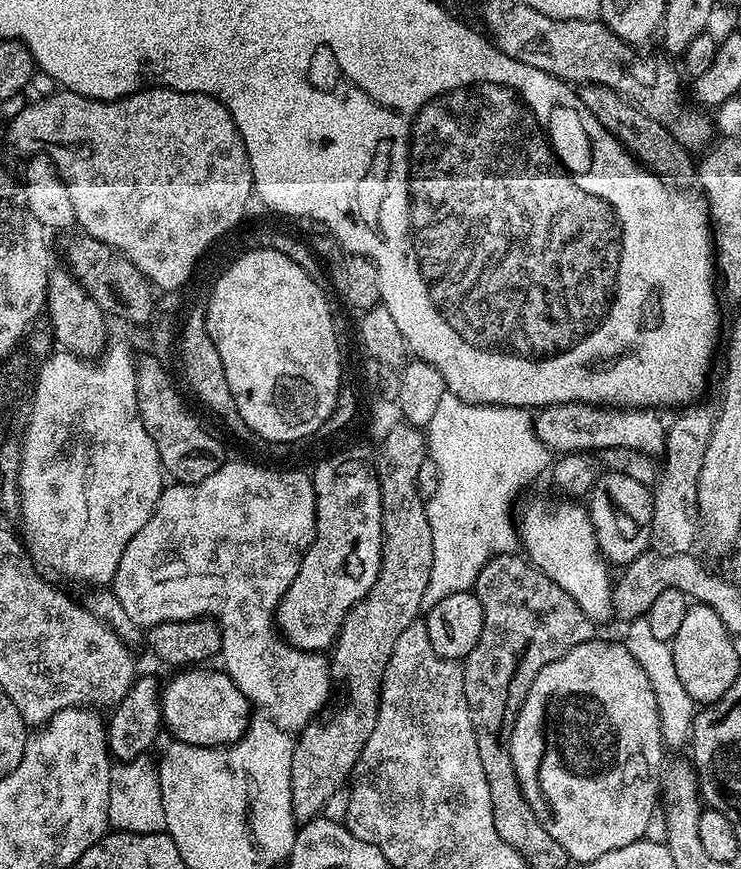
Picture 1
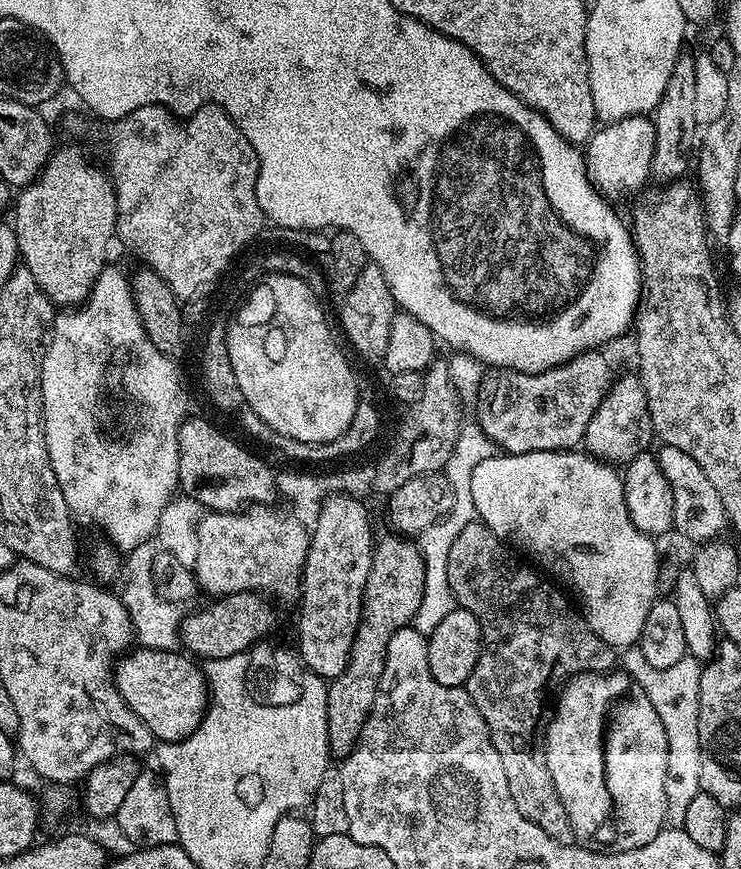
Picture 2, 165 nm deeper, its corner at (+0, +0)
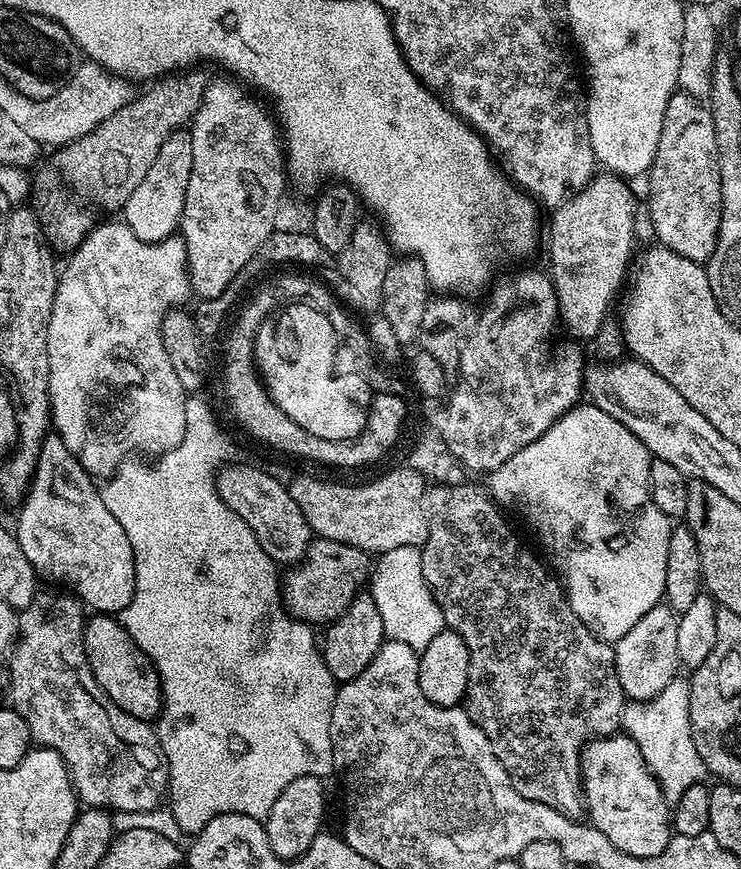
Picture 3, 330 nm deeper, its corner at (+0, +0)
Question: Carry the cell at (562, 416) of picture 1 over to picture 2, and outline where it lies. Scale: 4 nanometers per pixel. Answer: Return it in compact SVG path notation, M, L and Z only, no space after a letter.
M583 352L548 371L528 373L497 369L487 373L474 401L475 423L497 449L508 454L566 452L575 449L614 383L602 352Z

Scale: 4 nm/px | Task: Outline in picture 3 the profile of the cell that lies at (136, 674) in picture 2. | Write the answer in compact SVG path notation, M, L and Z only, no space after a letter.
M92 614L87 617L84 649L90 670L94 670L94 678L98 678L98 686L106 690L106 694L119 708L139 720L152 722L159 717L162 707L160 675L152 659L136 645L134 638L130 638L115 615Z

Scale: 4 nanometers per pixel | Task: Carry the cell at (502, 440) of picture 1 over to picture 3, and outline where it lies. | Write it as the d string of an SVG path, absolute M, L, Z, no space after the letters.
M398 546L398 550L379 553L370 580L370 594L378 614L382 614L382 626L387 639L406 642L406 646L422 650L430 646L434 634L445 631L444 615L428 589L426 578L420 569L420 548Z

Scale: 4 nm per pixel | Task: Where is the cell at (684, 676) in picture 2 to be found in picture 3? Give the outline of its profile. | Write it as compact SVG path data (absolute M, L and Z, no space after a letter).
M677 676L666 686L666 690L662 690L652 700L629 701L621 720L625 735L635 741L646 758L648 768L660 782L664 800L672 808L690 786L703 783L708 776L707 768L694 746L690 722L690 688L691 683L685 677Z

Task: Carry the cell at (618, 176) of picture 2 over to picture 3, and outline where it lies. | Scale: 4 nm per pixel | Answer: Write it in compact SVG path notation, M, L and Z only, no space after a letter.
M600 172L592 178L592 180L580 189L573 193L566 203L562 204L551 216L552 222L550 224L550 262L551 268L548 269L548 275L555 288L555 294L560 306L560 315L562 317L562 324L568 328L569 332L576 338L588 338L588 340L595 339L597 333L600 332L601 326L607 321L608 316L606 312L611 306L626 274L632 248L634 246L634 232L636 230L636 200L629 184L625 179L617 178L615 173Z

